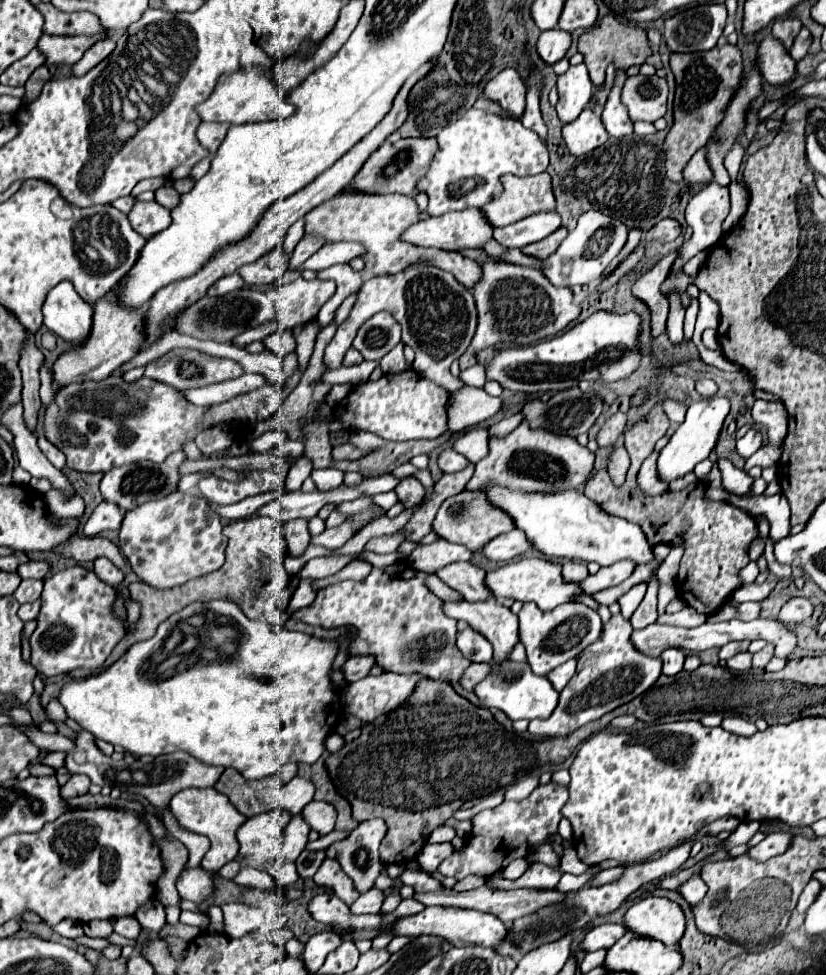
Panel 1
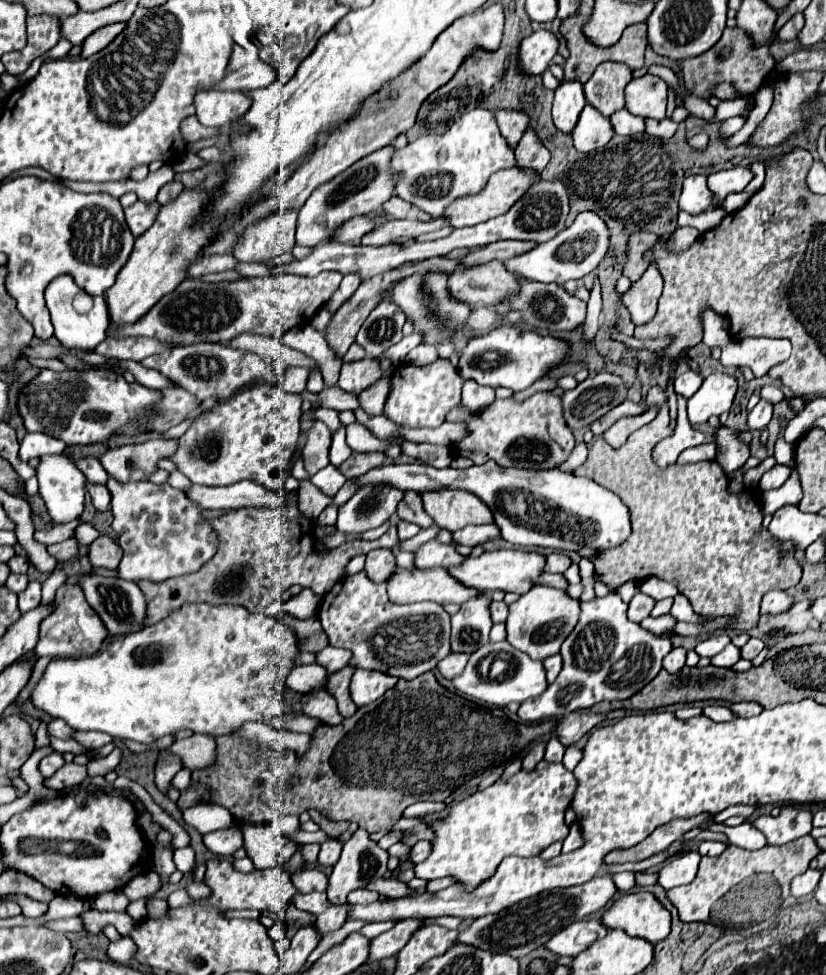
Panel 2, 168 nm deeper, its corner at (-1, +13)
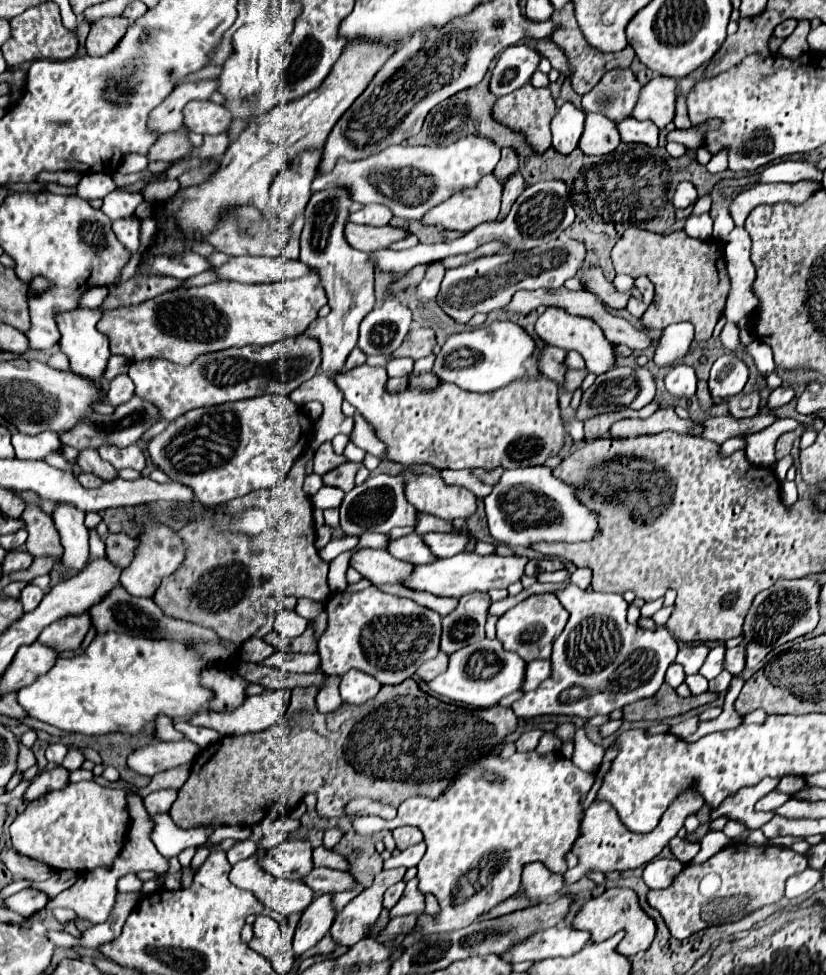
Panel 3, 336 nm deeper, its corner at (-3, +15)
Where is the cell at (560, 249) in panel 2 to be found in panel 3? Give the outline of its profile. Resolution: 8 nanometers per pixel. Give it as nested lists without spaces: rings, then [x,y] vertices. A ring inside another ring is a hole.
[[[558,237],[552,239],[548,245],[540,245],[530,251],[508,251],[504,255],[488,255],[474,259],[462,267],[446,269],[442,279],[440,293],[436,295],[438,305],[442,311],[452,317],[456,323],[466,325],[474,313],[490,313],[508,305],[512,295],[522,289],[556,289],[562,287],[566,279],[574,277],[584,261],[584,245],[580,241]]]

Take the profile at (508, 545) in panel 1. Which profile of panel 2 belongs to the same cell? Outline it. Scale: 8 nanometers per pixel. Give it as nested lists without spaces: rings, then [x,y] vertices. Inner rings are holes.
[[[490,523],[490,525],[474,525],[474,527],[464,527],[462,531],[456,531],[452,535],[454,535],[456,543],[474,547],[474,545],[482,545],[482,543],[486,543],[490,539],[500,537],[500,527],[494,525],[494,523]]]

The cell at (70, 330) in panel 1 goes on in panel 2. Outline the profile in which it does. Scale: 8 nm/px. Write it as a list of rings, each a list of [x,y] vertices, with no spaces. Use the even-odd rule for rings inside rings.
[[[58,275],[54,281],[48,283],[46,287],[46,307],[50,311],[52,317],[52,325],[54,325],[54,335],[56,339],[64,345],[64,347],[80,347],[80,349],[92,349],[96,347],[100,341],[104,341],[106,337],[106,329],[110,325],[108,321],[108,307],[104,297],[92,297],[94,299],[94,307],[86,313],[80,315],[78,311],[74,311],[72,301],[76,297],[76,293],[80,291],[80,287],[74,283],[74,279],[70,275]]]

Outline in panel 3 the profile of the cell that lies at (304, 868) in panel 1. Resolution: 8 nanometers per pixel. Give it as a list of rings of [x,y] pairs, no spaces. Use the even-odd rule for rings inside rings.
[[[324,845],[314,849],[314,867],[332,867],[332,869],[342,869],[350,873],[350,863],[346,861],[344,855],[332,851],[332,849],[324,849]]]

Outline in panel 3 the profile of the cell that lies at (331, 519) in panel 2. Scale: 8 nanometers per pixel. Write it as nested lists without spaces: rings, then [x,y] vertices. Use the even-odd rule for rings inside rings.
[[[324,524],[316,530],[315,547],[318,552],[331,540],[332,528]]]

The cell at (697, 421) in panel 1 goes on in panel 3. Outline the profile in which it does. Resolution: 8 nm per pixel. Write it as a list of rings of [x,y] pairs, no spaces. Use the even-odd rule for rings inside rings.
[[[724,353],[712,365],[708,381],[710,393],[716,397],[736,395],[744,389],[748,375],[748,365],[740,357],[736,357],[734,353]]]

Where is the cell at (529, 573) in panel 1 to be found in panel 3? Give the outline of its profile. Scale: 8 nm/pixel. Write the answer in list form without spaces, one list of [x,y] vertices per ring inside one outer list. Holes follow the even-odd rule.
[[[460,553],[446,559],[436,559],[426,565],[414,565],[410,577],[402,581],[404,587],[412,591],[426,591],[438,597],[462,597],[470,591],[488,591],[488,589],[506,589],[510,583],[520,581],[524,575],[526,557],[500,557],[500,555],[476,555],[476,553]]]

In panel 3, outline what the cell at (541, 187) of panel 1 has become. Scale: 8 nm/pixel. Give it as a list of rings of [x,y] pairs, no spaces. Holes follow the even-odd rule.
[[[488,175],[488,177],[482,177],[474,187],[464,189],[464,191],[458,191],[450,199],[446,199],[440,205],[436,205],[434,209],[430,209],[420,219],[420,223],[422,225],[440,227],[440,229],[446,229],[446,231],[462,231],[462,233],[468,233],[474,227],[478,227],[478,225],[482,225],[486,221],[494,221],[498,217],[500,197],[502,197],[502,185],[498,183],[498,179],[494,175]]]

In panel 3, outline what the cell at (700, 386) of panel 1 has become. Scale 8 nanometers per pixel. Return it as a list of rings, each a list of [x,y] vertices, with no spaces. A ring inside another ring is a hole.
[[[676,365],[676,367],[672,367],[666,373],[666,377],[664,377],[666,389],[674,397],[684,397],[684,399],[690,399],[696,393],[696,383],[698,383],[696,373],[688,365]]]

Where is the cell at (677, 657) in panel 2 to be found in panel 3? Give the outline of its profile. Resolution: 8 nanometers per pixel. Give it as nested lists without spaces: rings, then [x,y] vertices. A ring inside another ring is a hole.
[[[672,663],[672,665],[668,667],[668,671],[666,671],[666,683],[668,683],[672,689],[676,689],[682,681],[684,681],[684,669],[680,669],[680,665]]]

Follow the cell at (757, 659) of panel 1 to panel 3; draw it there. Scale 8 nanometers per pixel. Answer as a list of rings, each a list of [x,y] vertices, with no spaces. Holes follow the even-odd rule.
[[[740,643],[734,649],[728,649],[724,655],[724,671],[728,671],[732,677],[742,673],[744,669],[744,643]]]

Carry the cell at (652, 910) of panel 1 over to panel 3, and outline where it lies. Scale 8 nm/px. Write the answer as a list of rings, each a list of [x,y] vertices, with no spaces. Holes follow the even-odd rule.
[[[608,889],[604,891],[602,895],[598,897],[592,897],[588,899],[582,909],[576,913],[574,921],[572,921],[572,927],[574,929],[580,929],[580,931],[588,931],[590,933],[590,941],[596,943],[596,941],[606,941],[608,937],[612,937],[614,933],[618,933],[620,929],[626,933],[624,939],[618,943],[616,951],[626,955],[626,957],[632,957],[636,955],[638,951],[646,951],[656,935],[656,925],[654,921],[640,909],[638,905],[638,897],[634,891],[630,889]]]

